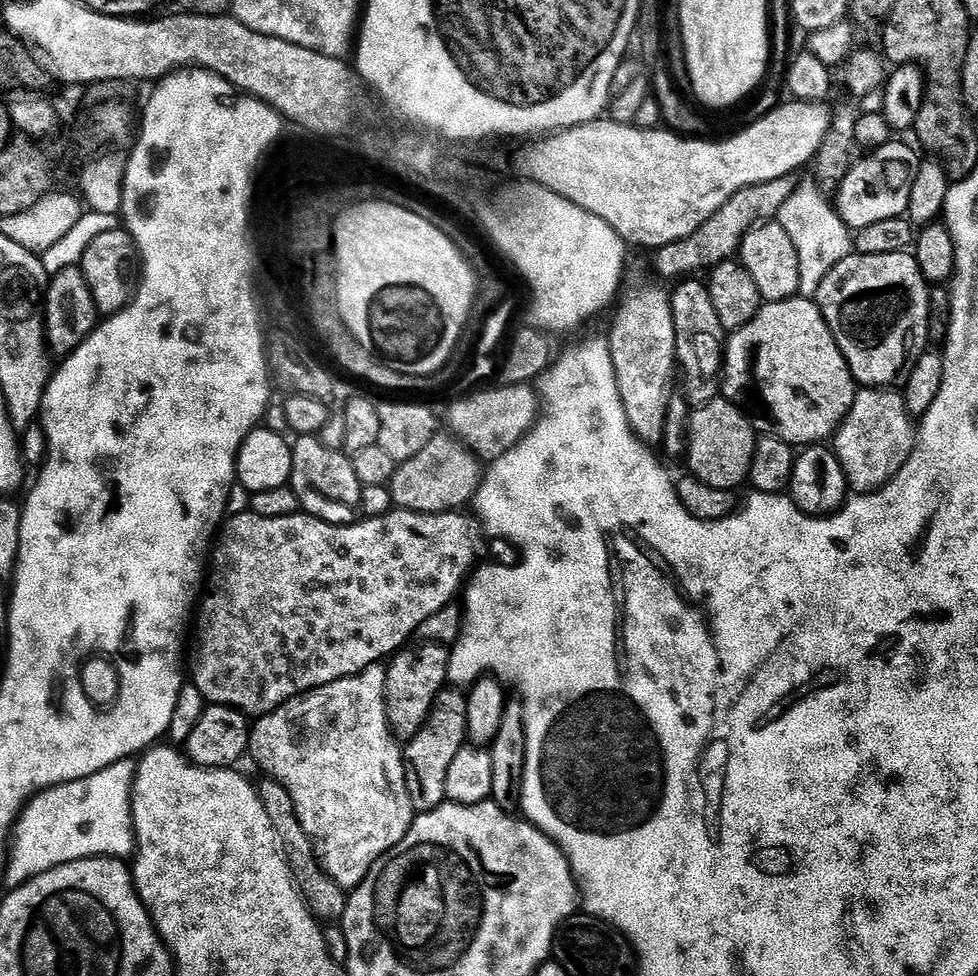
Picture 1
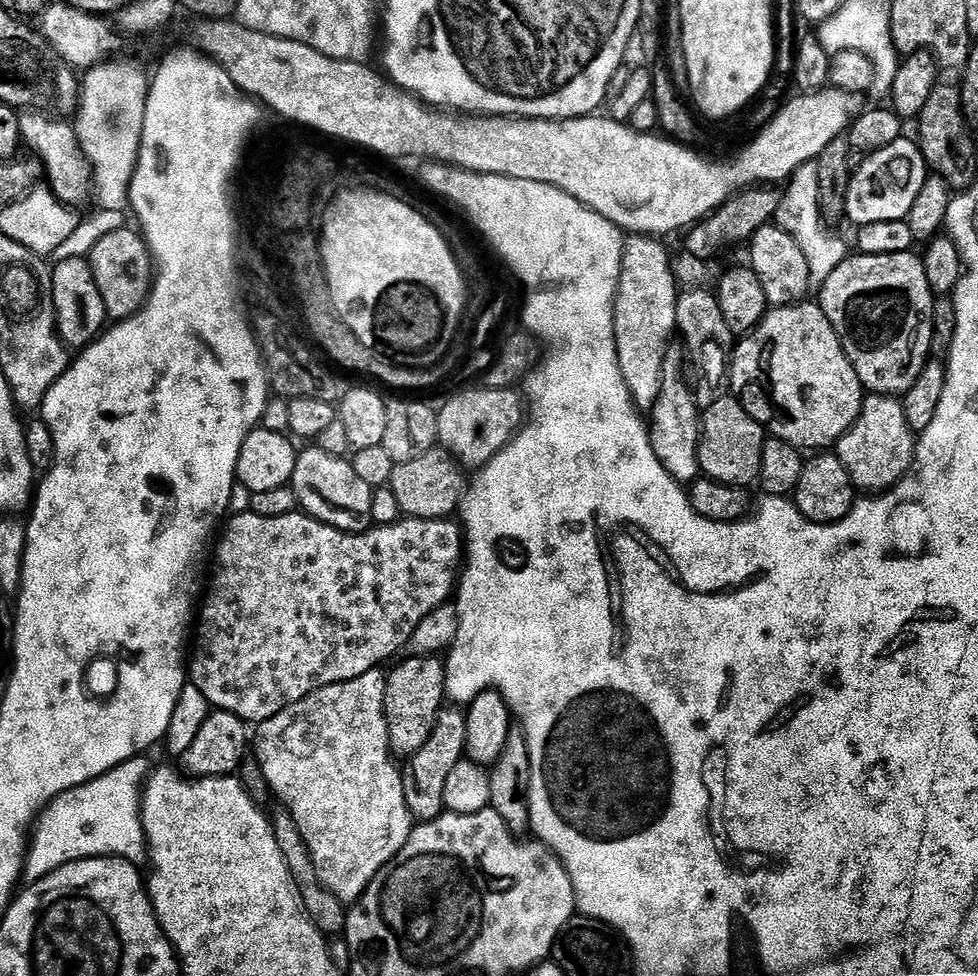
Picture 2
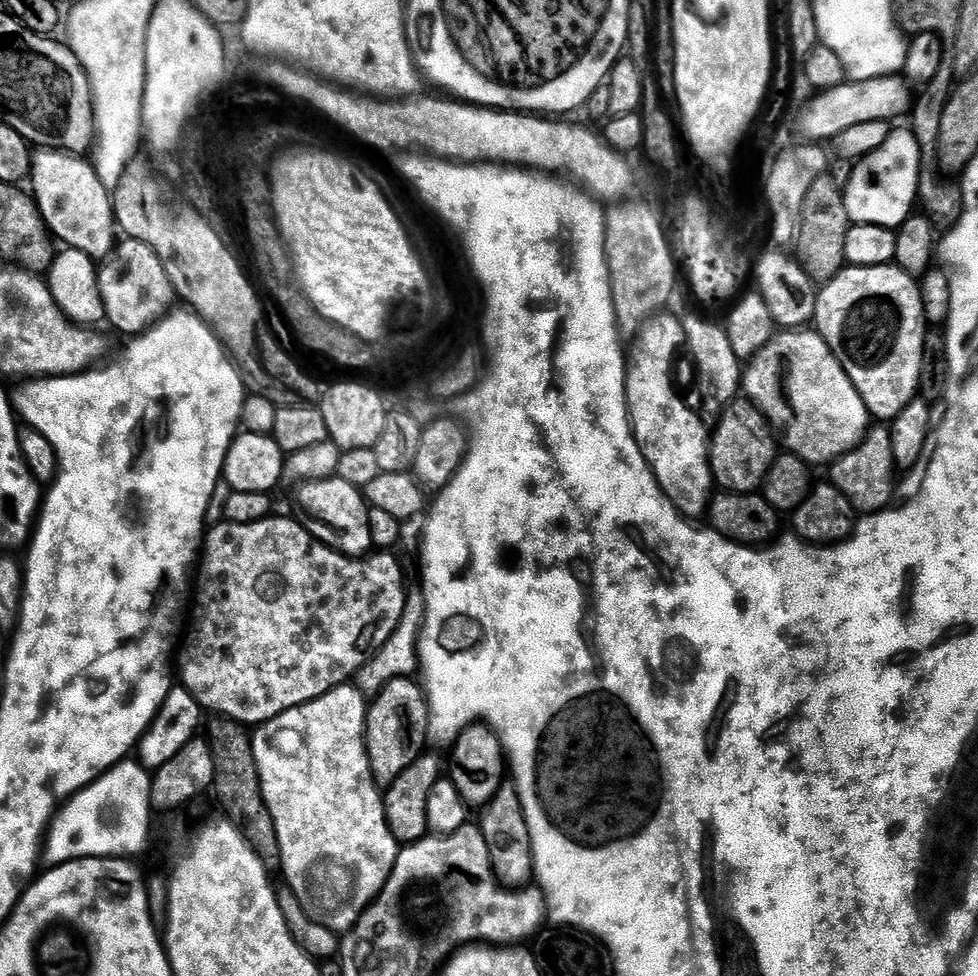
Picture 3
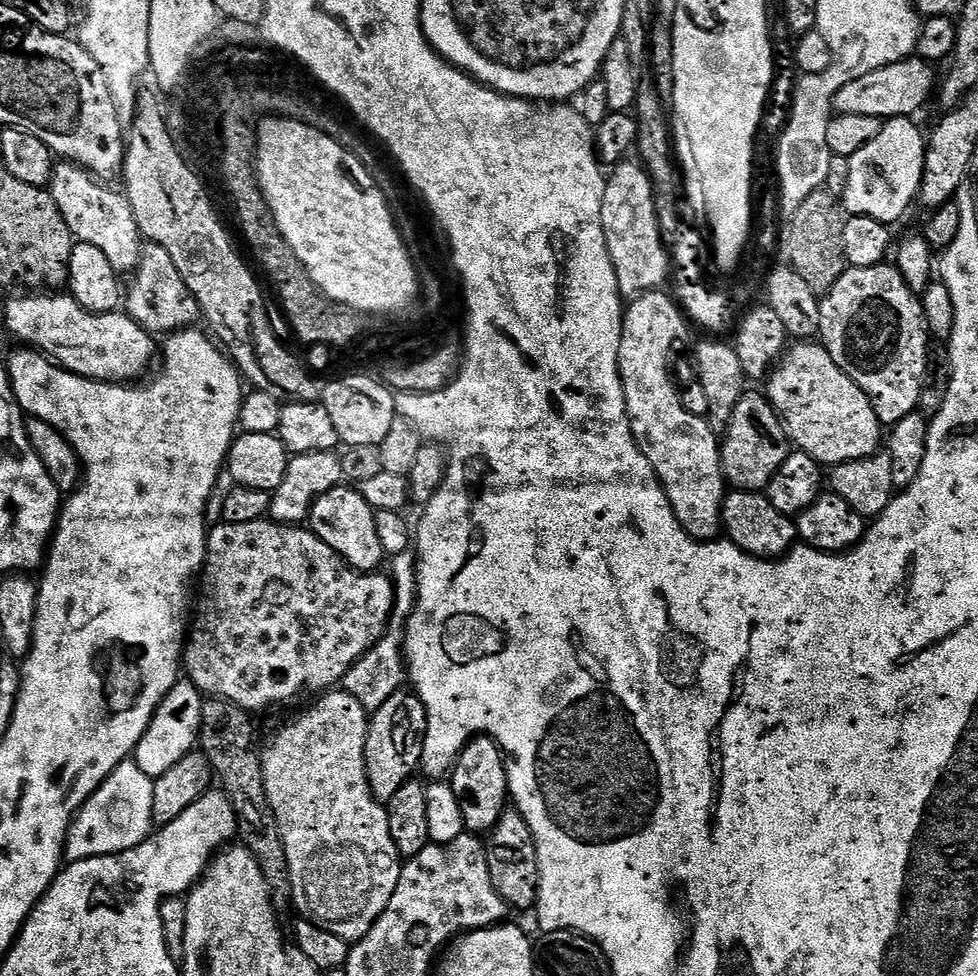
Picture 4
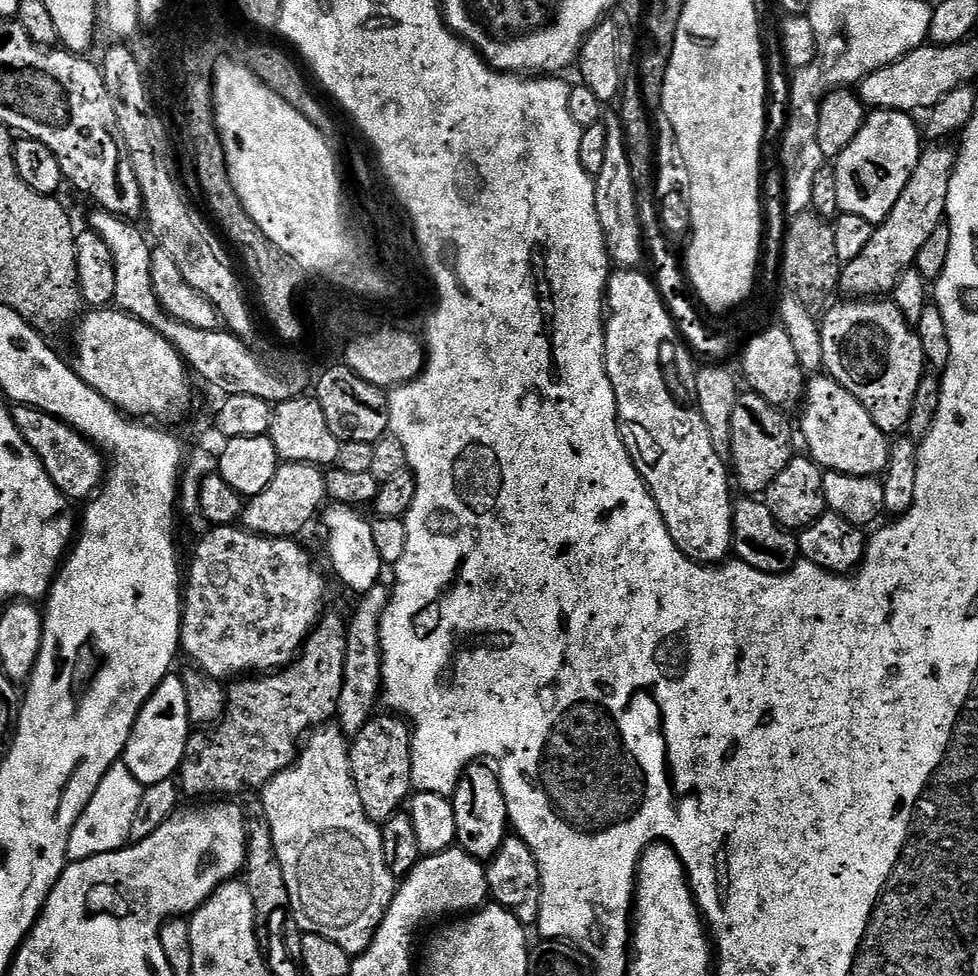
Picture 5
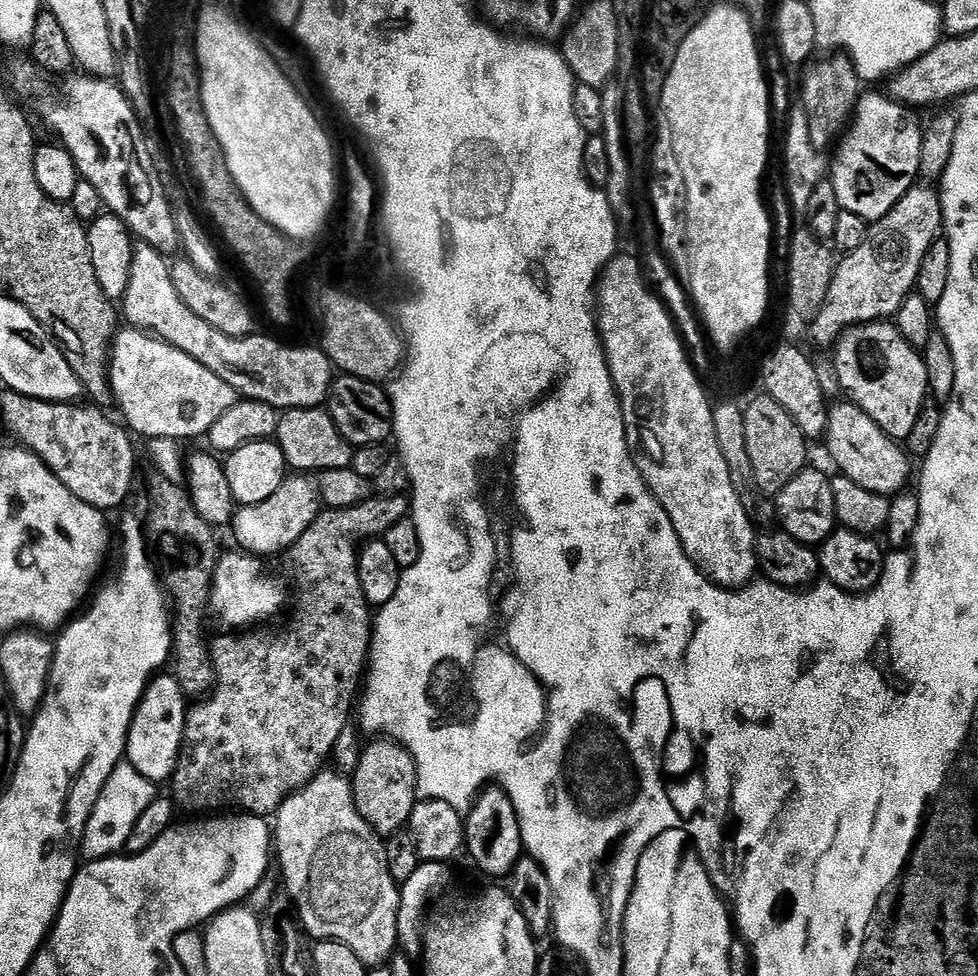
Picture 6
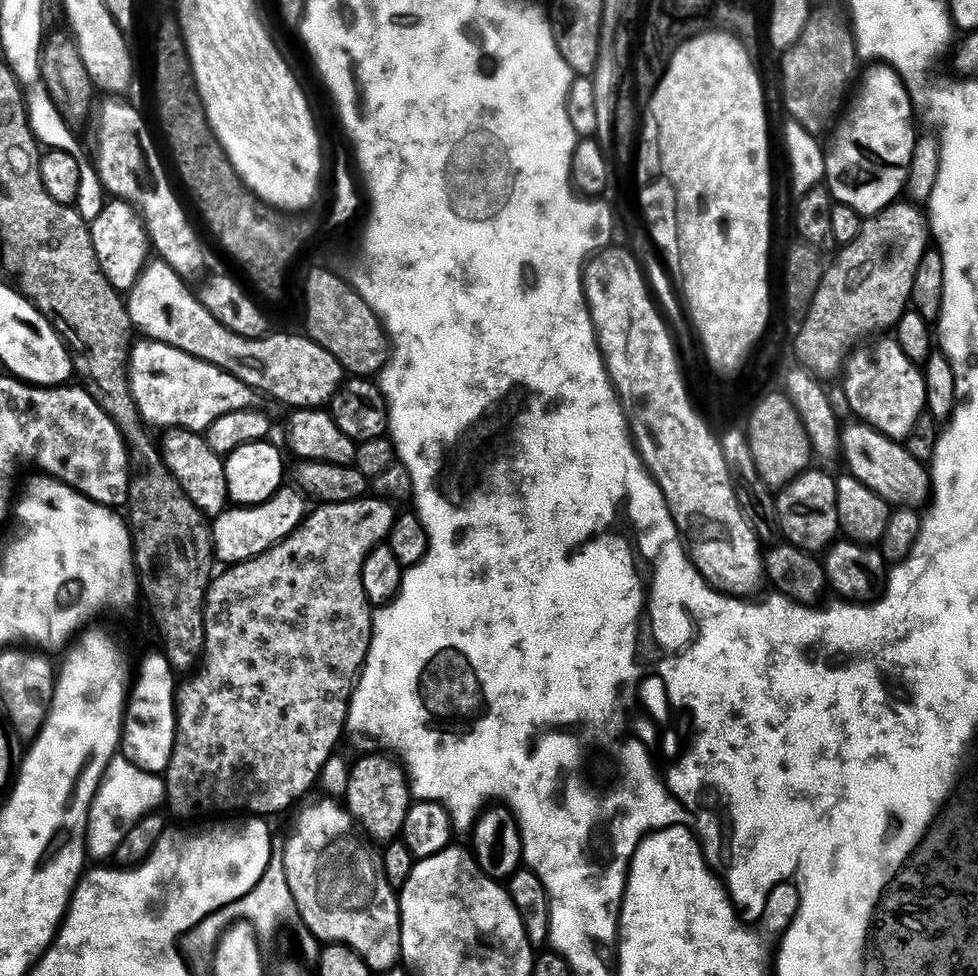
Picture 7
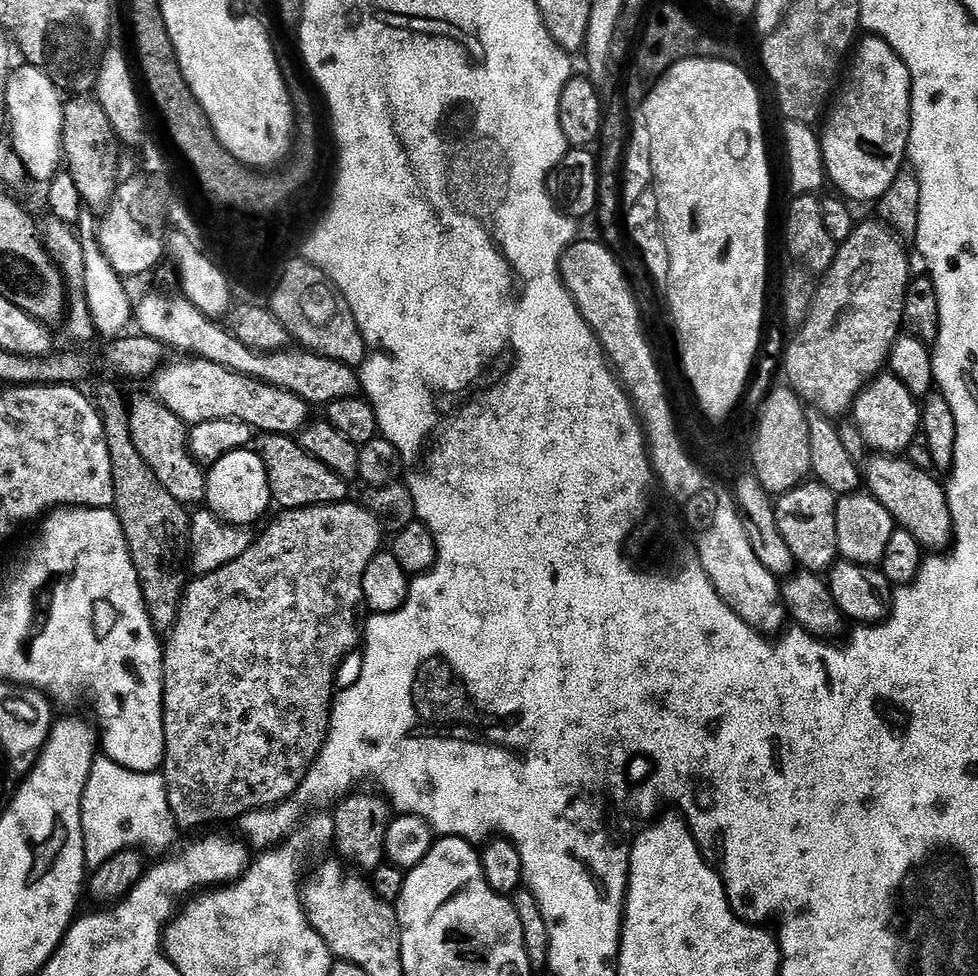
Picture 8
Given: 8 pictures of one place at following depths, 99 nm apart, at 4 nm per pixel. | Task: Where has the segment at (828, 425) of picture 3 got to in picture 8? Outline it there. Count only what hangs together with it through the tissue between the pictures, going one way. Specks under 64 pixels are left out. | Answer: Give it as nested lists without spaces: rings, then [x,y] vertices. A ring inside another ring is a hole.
[[[876,454],[867,461],[866,488],[870,495],[894,517],[897,525],[906,528],[923,546],[929,544],[947,545],[954,536],[954,525],[948,494],[943,483],[935,480],[929,469],[920,468],[908,458],[901,458],[896,454]]]

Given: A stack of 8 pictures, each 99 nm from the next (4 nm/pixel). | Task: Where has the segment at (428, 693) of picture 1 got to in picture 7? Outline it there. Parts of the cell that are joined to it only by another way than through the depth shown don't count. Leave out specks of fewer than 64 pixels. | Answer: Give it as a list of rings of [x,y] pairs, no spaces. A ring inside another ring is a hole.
[[[364,754],[357,764],[351,765],[348,773],[346,807],[349,816],[362,829],[369,841],[392,842],[404,831],[406,814],[414,803],[408,774],[399,759],[388,754]]]

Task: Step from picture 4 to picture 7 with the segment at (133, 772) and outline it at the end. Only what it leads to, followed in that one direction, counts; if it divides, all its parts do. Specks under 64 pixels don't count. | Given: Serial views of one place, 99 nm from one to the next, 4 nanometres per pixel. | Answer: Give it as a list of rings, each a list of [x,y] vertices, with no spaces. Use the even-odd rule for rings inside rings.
[[[117,754],[113,756],[104,777],[100,780],[100,789],[92,799],[92,808],[88,812],[88,835],[86,837],[86,852],[96,862],[104,862],[107,858],[115,857],[122,838],[142,818],[153,815],[159,804],[166,800],[166,784],[155,772],[147,772],[132,763],[127,755]]]

